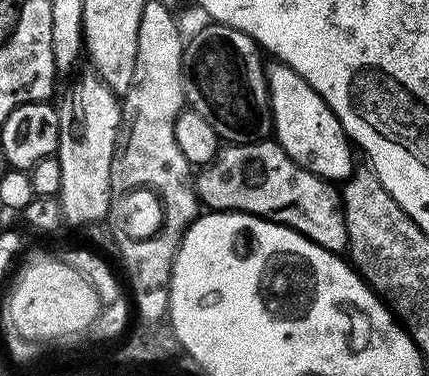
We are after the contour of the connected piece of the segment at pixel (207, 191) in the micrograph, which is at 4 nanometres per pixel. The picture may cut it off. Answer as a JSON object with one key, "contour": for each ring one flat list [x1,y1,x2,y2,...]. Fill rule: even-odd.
{"contour":[[274,139,258,140,252,144,227,144,220,147,214,160,202,165,194,173,195,195,199,197,202,207,217,212,244,212,254,216,262,216,275,224,283,224,287,228,297,230,305,238,309,238,317,246,339,254,347,247,347,231,345,230,345,214,341,192,332,181,323,180,317,174,305,170]]}

